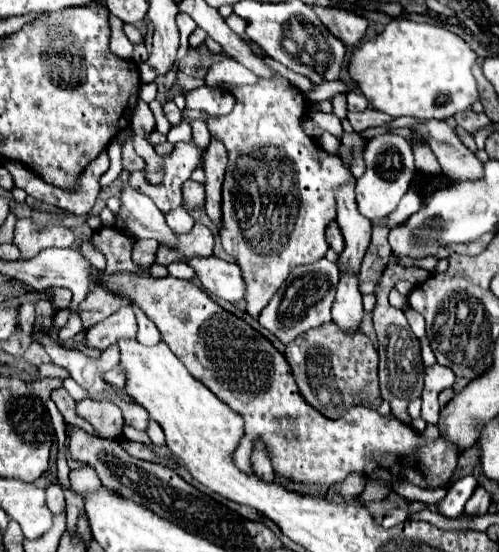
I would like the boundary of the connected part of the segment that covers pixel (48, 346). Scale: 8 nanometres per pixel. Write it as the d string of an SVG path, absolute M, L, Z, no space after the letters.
M44 334L44 336L40 338L40 344L42 344L42 348L48 352L48 356L52 358L54 364L66 368L66 370L70 372L70 376L72 376L80 386L84 386L96 400L104 400L104 398L100 396L100 392L106 390L106 388L112 388L112 386L108 386L108 384L102 380L102 374L120 362L118 344L108 346L98 360L88 358L88 356L82 354L82 352L68 350L68 348L60 346L58 340L50 338L48 334Z

